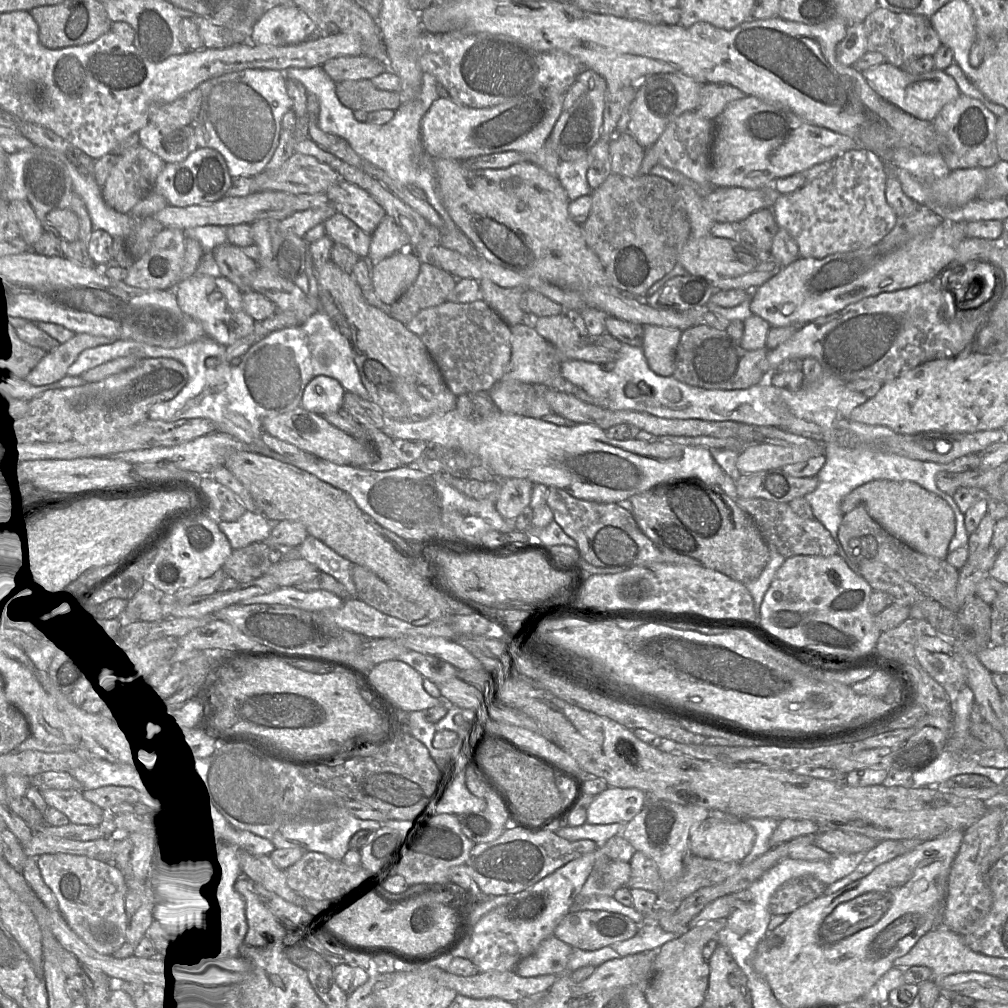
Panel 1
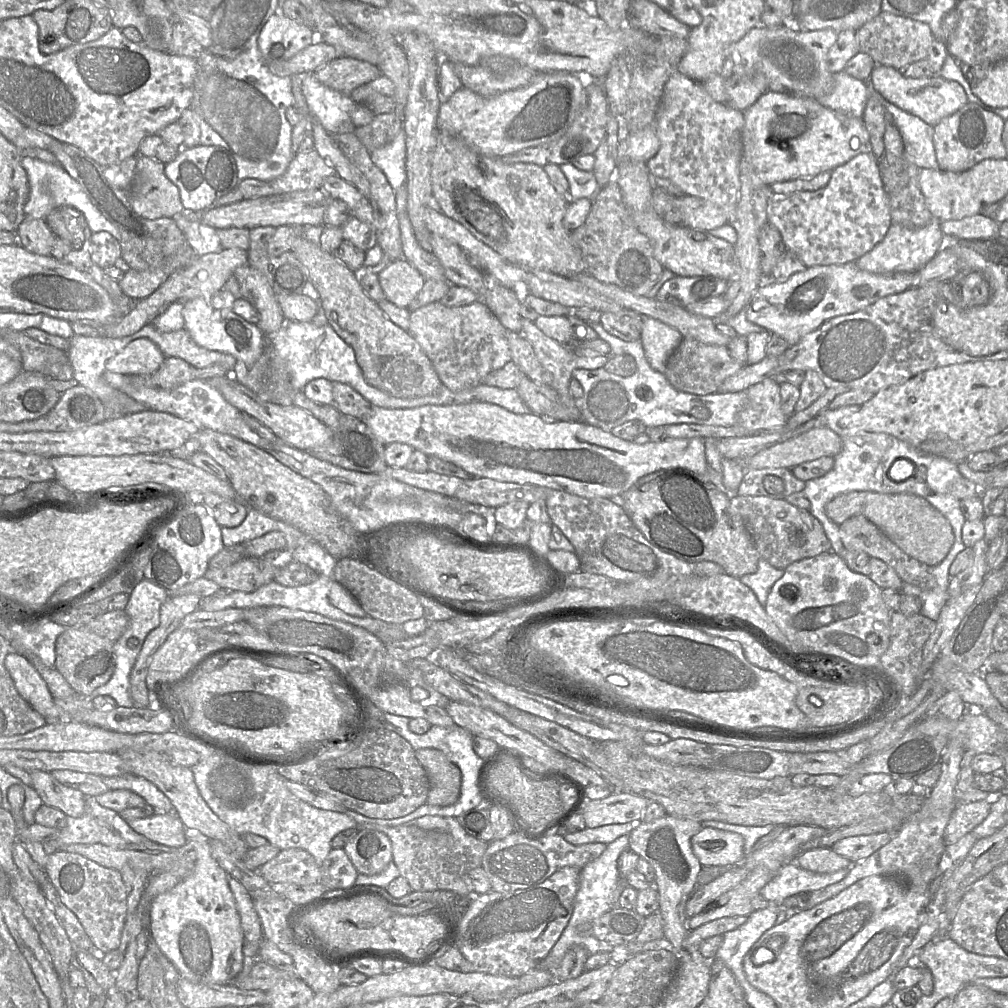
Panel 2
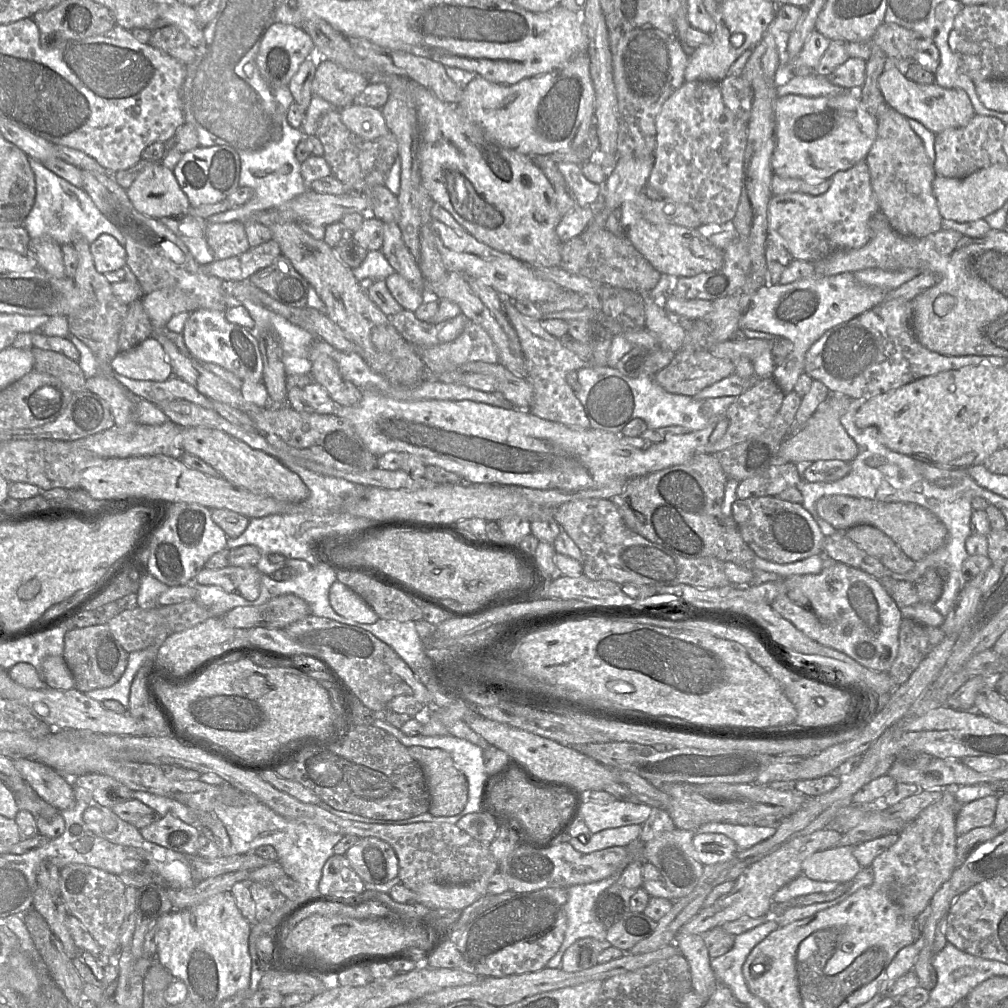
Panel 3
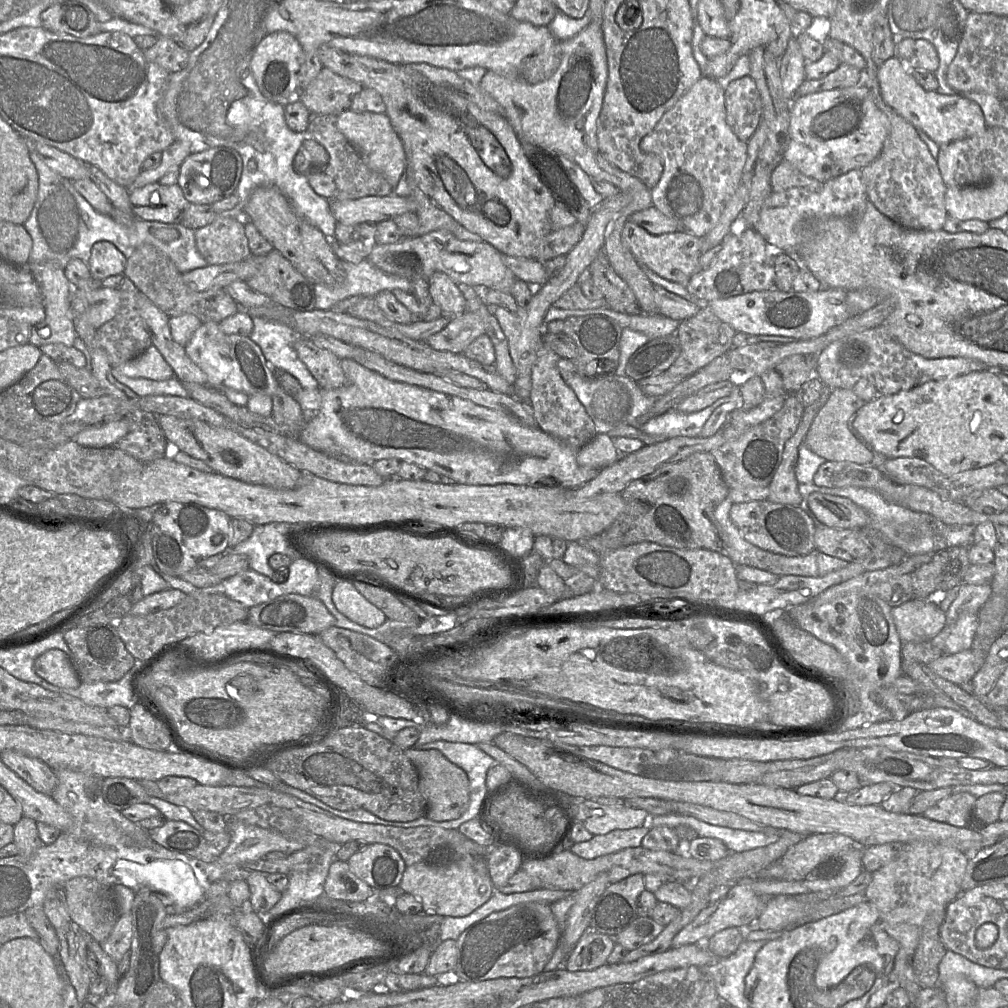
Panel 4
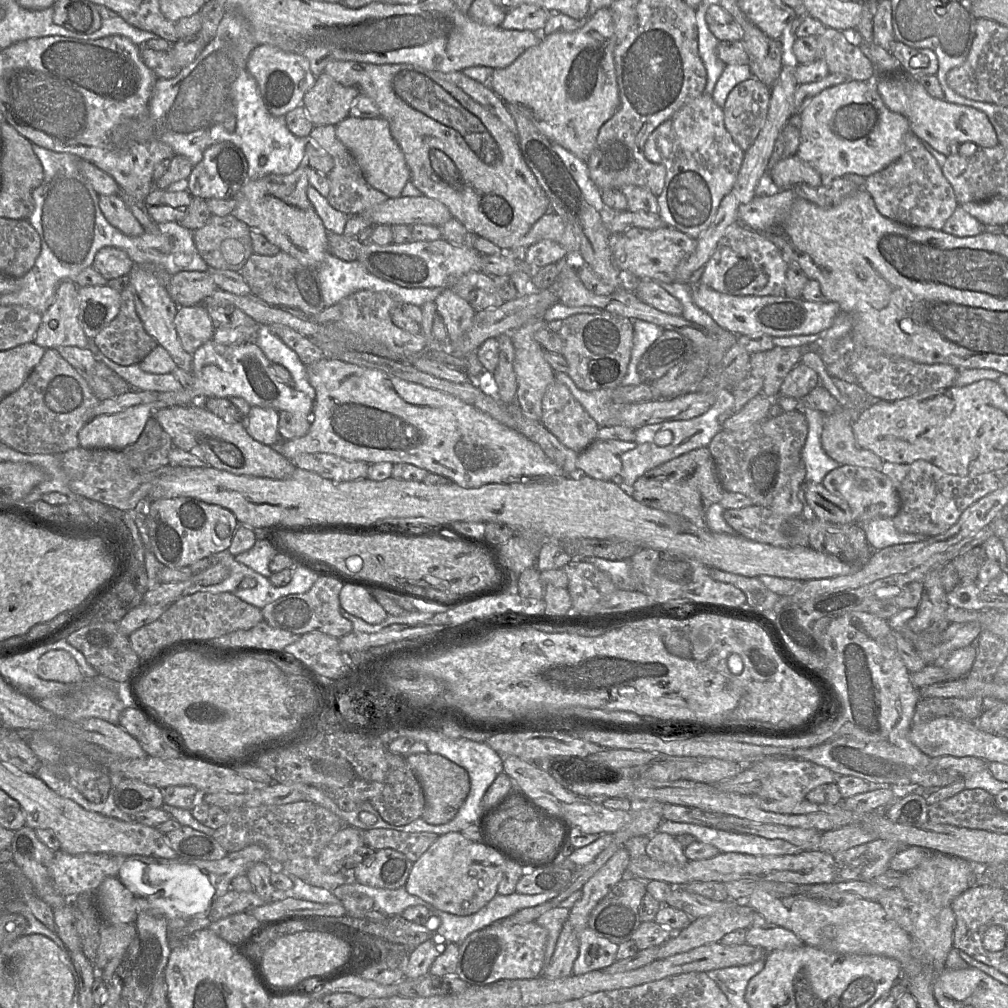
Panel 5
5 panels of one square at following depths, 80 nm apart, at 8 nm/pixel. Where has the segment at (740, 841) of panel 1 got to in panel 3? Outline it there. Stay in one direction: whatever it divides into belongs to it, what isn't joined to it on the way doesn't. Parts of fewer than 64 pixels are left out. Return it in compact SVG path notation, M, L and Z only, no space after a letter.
M697 832L693 847L703 866L728 861L739 851L736 843L723 833Z

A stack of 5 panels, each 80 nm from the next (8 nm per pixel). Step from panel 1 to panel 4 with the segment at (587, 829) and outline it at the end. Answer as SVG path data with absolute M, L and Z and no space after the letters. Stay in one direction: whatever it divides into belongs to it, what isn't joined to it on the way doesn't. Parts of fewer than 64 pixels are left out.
M649 824L632 829L613 830L604 835L593 836L586 842L573 843L571 851L583 859L595 859L625 848L641 846L648 831Z

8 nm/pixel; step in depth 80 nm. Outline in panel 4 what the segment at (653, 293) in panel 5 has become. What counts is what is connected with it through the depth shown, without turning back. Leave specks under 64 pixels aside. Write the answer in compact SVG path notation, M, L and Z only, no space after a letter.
M655 286L655 302L659 314L677 322L695 316L703 306L703 302L691 302L660 286Z

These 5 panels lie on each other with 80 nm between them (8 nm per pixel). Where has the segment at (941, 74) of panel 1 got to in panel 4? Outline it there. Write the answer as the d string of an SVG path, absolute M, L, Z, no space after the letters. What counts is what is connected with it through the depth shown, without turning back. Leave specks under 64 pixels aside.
M892 56L878 68L877 79L884 102L938 146L980 135L987 128L983 113L974 101L959 94L926 91L897 56Z

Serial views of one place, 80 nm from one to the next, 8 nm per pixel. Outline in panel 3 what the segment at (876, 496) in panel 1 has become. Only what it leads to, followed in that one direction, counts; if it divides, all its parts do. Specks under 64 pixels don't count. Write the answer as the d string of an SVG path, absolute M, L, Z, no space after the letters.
M831 495L816 503L818 515L838 531L857 525L872 525L882 530L915 562L939 550L948 540L948 530L930 510L914 503L881 502L867 498Z

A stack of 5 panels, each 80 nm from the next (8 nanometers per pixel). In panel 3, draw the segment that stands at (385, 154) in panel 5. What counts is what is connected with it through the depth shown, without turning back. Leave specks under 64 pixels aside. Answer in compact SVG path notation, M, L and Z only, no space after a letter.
M351 104L340 110L343 124L360 138L372 141L390 133L380 109Z

